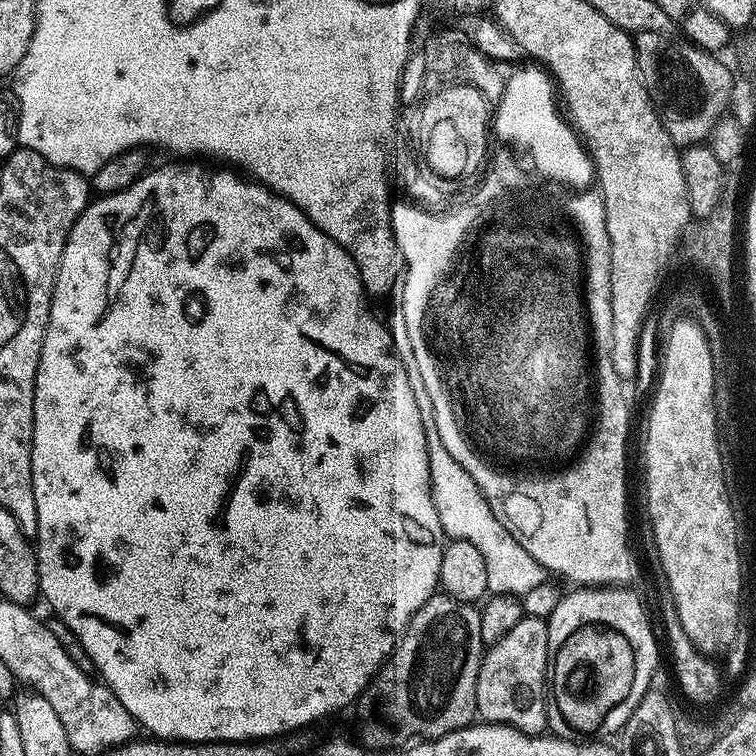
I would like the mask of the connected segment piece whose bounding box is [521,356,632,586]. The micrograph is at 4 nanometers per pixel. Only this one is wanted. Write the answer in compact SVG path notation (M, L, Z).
M600 356L600 396L604 396L604 412L600 417L599 433L595 444L583 463L573 472L568 472L560 480L553 480L540 488L540 520L548 524L548 528L540 528L544 536L540 540L524 540L523 547L544 568L547 564L556 564L557 577L565 576L573 580L576 586L624 586L629 583L632 576L632 552L628 549L628 492L624 489L624 459L630 456L630 443L628 444L628 400L624 397L626 386L614 374L614 362L610 356Z

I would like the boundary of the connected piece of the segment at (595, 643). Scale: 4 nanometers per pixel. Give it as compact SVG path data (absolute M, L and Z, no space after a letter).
M586 620L580 622L562 642L558 648L548 648L548 728L551 735L560 736L563 740L577 738L604 738L604 724L612 718L618 706L630 700L630 696L644 696L638 694L638 660L634 652L634 642L630 642L622 628L618 626L604 626L600 628L600 620Z

